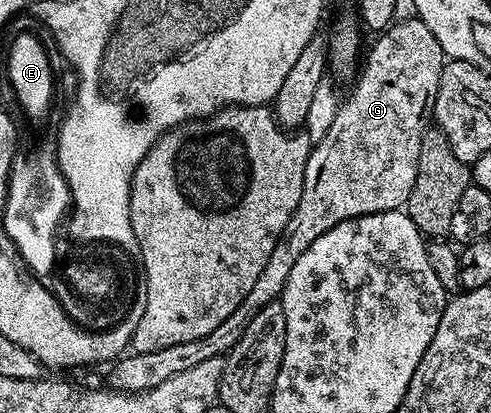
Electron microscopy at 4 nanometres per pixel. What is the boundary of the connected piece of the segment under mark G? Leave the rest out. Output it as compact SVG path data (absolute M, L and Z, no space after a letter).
M417 19L395 21L386 32L377 34L373 40L374 46L371 47L370 54L368 49L364 64L357 74L358 82L347 99L339 104L328 135L312 145L308 163L304 167L304 191L300 195L300 203L296 203L296 211L292 211L292 219L288 219L276 247L272 247L272 255L268 255L268 263L264 271L260 271L252 291L244 295L244 303L240 303L240 307L236 307L236 311L232 311L232 315L224 319L224 323L218 324L200 339L176 343L172 347L162 348L161 351L131 352L115 360L112 365L114 370L111 371L108 381L109 388L117 389L120 393L143 393L159 383L164 383L164 379L181 375L207 359L223 358L232 347L236 347L240 335L244 335L244 327L252 323L252 315L256 315L260 307L268 307L268 303L281 298L296 259L300 259L300 255L304 255L304 251L308 251L308 247L312 247L312 243L316 243L316 239L320 239L324 231L332 231L336 223L344 223L348 219L402 209L405 206L408 195L412 195L412 183L416 183L416 167L420 167L420 143L424 143L426 130L432 125L444 54L440 43L436 43L436 35L432 35L432 31L428 31L428 27L424 27L424 23Z

